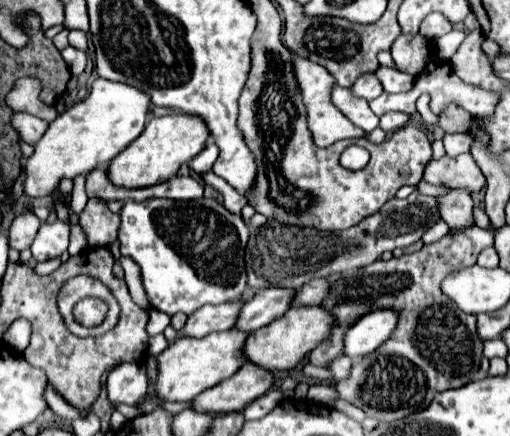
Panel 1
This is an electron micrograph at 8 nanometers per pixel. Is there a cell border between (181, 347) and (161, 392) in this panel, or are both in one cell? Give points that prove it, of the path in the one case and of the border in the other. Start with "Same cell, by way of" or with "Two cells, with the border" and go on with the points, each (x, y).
Same cell, by way of (175, 370)

